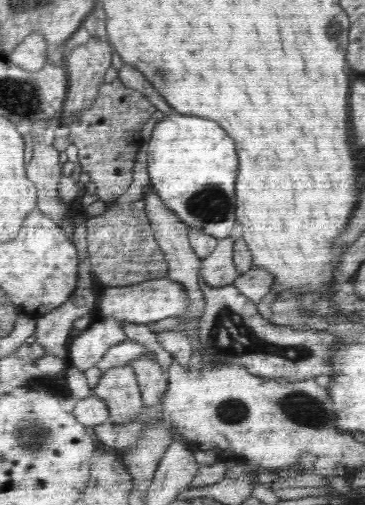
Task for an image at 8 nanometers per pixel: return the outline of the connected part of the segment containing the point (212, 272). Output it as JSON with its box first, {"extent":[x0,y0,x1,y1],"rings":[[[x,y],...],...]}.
{"extent":[199,236,240,288],"rings":[[[231,236],[218,239],[214,251],[201,260],[199,274],[202,274],[206,284],[213,288],[232,284],[240,275],[233,260],[234,244],[234,237]]]}

